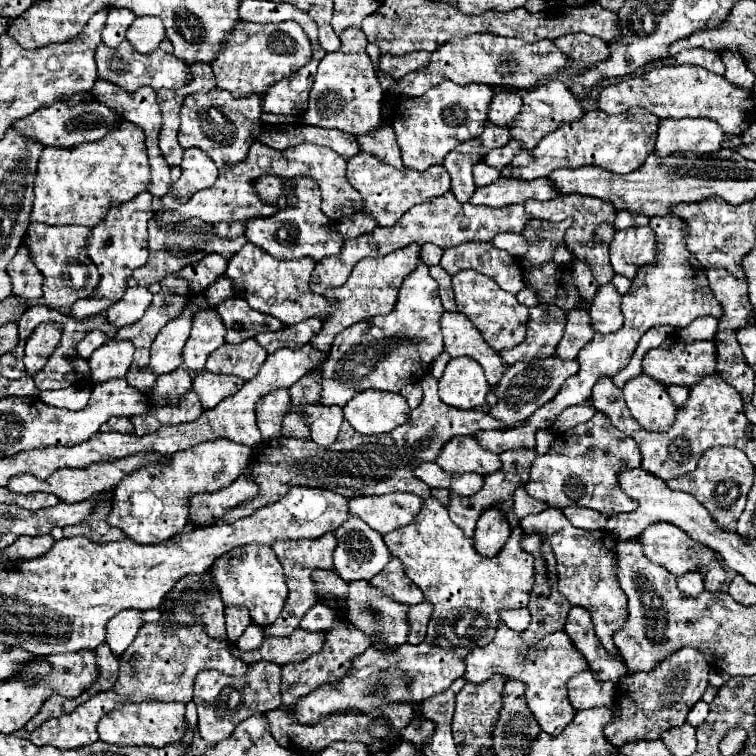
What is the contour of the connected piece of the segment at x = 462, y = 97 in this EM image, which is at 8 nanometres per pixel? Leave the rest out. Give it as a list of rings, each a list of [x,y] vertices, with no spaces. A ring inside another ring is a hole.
[[[442,80],[438,86],[430,88],[418,98],[404,98],[398,104],[392,120],[404,166],[422,172],[432,164],[442,164],[444,156],[460,142],[480,136],[488,120],[492,98],[494,88],[486,88],[486,84],[458,86],[452,80]]]

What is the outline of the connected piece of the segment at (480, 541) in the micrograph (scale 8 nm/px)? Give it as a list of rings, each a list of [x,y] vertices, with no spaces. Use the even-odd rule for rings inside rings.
[[[490,508],[482,512],[476,530],[474,530],[474,548],[480,556],[492,558],[500,552],[500,548],[506,544],[510,536],[510,524],[504,514],[496,508]]]

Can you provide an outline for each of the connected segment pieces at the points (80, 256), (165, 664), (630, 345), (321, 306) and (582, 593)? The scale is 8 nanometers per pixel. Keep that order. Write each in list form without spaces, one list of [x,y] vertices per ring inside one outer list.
[[[32,222],[26,230],[26,244],[30,248],[36,268],[44,276],[44,304],[50,308],[70,308],[76,300],[94,292],[100,280],[96,264],[86,254],[86,238],[90,228],[82,226],[48,226]]]
[[[166,598],[162,606],[162,616],[158,622],[144,624],[128,650],[120,656],[120,670],[114,688],[94,694],[84,704],[76,706],[74,712],[64,714],[60,718],[50,718],[46,724],[38,726],[30,734],[30,742],[36,746],[56,746],[56,748],[80,748],[98,740],[98,722],[106,712],[120,708],[126,702],[146,702],[146,700],[162,700],[162,702],[190,702],[192,686],[196,674],[202,670],[222,670],[228,676],[246,676],[250,664],[242,662],[232,654],[228,640],[214,640],[208,636],[204,624],[196,618],[192,624],[172,622],[172,600]]]
[[[656,216],[650,218],[650,228],[656,234],[656,260],[652,264],[646,264],[638,270],[636,278],[632,280],[630,290],[622,296],[621,310],[624,316],[624,324],[616,334],[594,334],[590,344],[582,348],[578,354],[580,370],[562,384],[562,392],[550,400],[550,404],[538,408],[530,420],[524,420],[520,426],[510,430],[490,430],[490,432],[476,432],[476,440],[482,448],[490,452],[506,452],[506,450],[518,450],[518,448],[534,448],[534,436],[542,428],[550,428],[554,420],[560,416],[562,410],[574,404],[582,404],[584,400],[590,400],[590,392],[600,376],[616,376],[632,358],[634,348],[638,340],[652,328],[660,324],[670,324],[674,328],[684,328],[698,316],[716,316],[720,318],[722,306],[710,292],[710,284],[706,278],[706,270],[694,260],[694,254],[686,248],[686,222],[678,220],[676,216]]]
[[[246,242],[242,246],[242,250],[236,252],[228,260],[226,276],[232,280],[234,292],[238,296],[246,298],[246,302],[254,310],[270,314],[270,316],[278,318],[282,324],[290,326],[304,318],[318,318],[324,322],[326,318],[330,318],[330,312],[334,312],[332,300],[310,292],[310,278],[312,278],[314,268],[316,268],[316,262],[310,258],[276,260],[268,252],[262,252],[254,244]]]
[[[554,508],[522,518],[520,528],[530,536],[534,532],[542,532],[542,536],[546,536],[556,556],[558,592],[562,592],[572,606],[584,606],[592,614],[596,636],[608,652],[614,652],[616,646],[612,642],[612,634],[622,628],[626,618],[626,596],[616,580],[616,560],[612,552],[616,544],[614,536],[610,536],[606,530],[580,530],[570,524],[562,510]]]

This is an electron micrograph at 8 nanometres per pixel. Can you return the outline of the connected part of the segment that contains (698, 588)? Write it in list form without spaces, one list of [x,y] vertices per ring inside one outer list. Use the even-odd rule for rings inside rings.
[[[688,572],[678,578],[678,588],[684,596],[698,596],[704,590],[702,576],[698,572]]]

